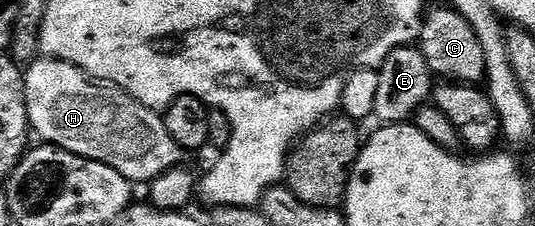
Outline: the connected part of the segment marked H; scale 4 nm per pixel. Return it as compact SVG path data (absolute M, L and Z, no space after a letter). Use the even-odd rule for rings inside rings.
M37 58L27 65L24 93L28 123L45 144L102 162L129 182L150 182L181 163L182 149L170 138L164 117L119 88L93 82L75 64Z

